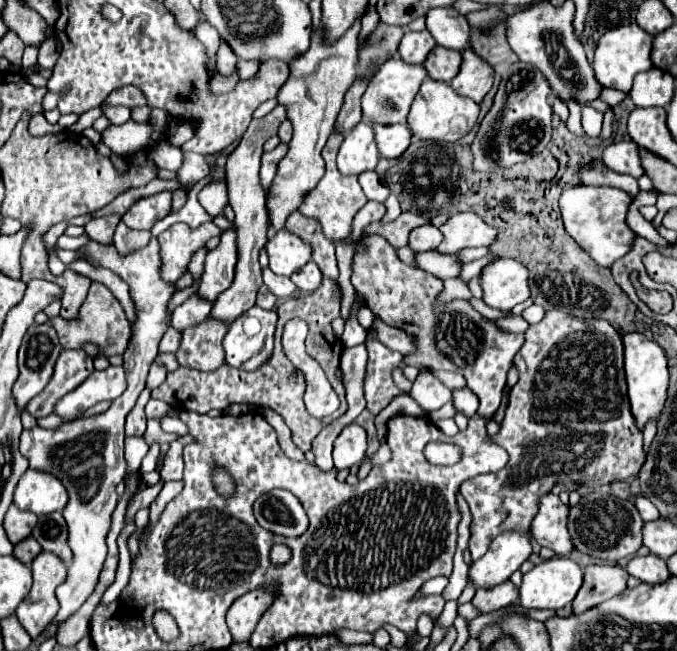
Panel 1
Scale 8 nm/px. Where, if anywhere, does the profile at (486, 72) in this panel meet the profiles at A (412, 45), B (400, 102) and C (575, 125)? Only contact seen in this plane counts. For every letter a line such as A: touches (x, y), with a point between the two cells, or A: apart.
A: apart
B: apart
C: apart

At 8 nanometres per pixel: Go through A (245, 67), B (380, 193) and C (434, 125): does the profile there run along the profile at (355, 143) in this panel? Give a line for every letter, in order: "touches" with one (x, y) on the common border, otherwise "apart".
A: apart
B: touches (366, 170)
C: apart

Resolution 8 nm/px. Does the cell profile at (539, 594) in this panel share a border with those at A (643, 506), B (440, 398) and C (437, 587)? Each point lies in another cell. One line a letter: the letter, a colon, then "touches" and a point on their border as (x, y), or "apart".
A: apart
B: apart
C: apart

